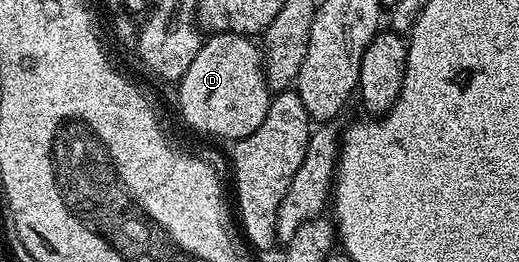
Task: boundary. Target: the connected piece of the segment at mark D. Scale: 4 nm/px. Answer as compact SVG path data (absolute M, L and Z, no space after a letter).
M210 33L202 41L195 60L191 60L191 68L181 78L177 94L177 102L181 105L181 118L193 130L201 134L210 134L213 138L229 138L236 140L246 138L259 124L263 124L263 116L267 116L271 91L265 83L265 64L263 50L257 46L252 37L244 34Z

